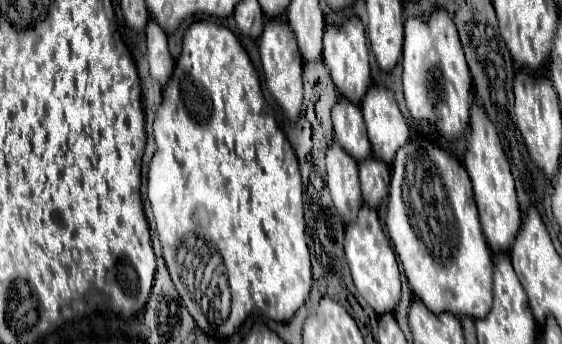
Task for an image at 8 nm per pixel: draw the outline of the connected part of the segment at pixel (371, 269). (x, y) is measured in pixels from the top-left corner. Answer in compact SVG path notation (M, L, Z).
M362 207L358 219L346 227L344 239L344 253L346 261L354 279L358 293L366 299L366 303L378 313L392 313L400 303L400 267L398 259L380 227L378 213L372 207Z

